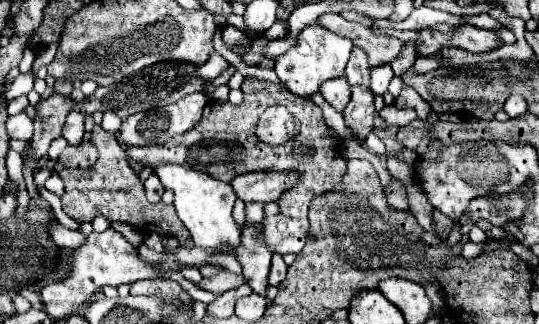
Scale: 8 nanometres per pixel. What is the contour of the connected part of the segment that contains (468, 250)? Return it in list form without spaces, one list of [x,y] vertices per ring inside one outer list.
[[[486,240],[486,242],[482,242],[482,244],[474,244],[474,242],[466,242],[464,244],[464,250],[462,250],[462,254],[464,254],[464,258],[476,258],[478,254],[482,254],[484,252],[484,248],[486,248],[486,244],[488,244],[490,240]]]

